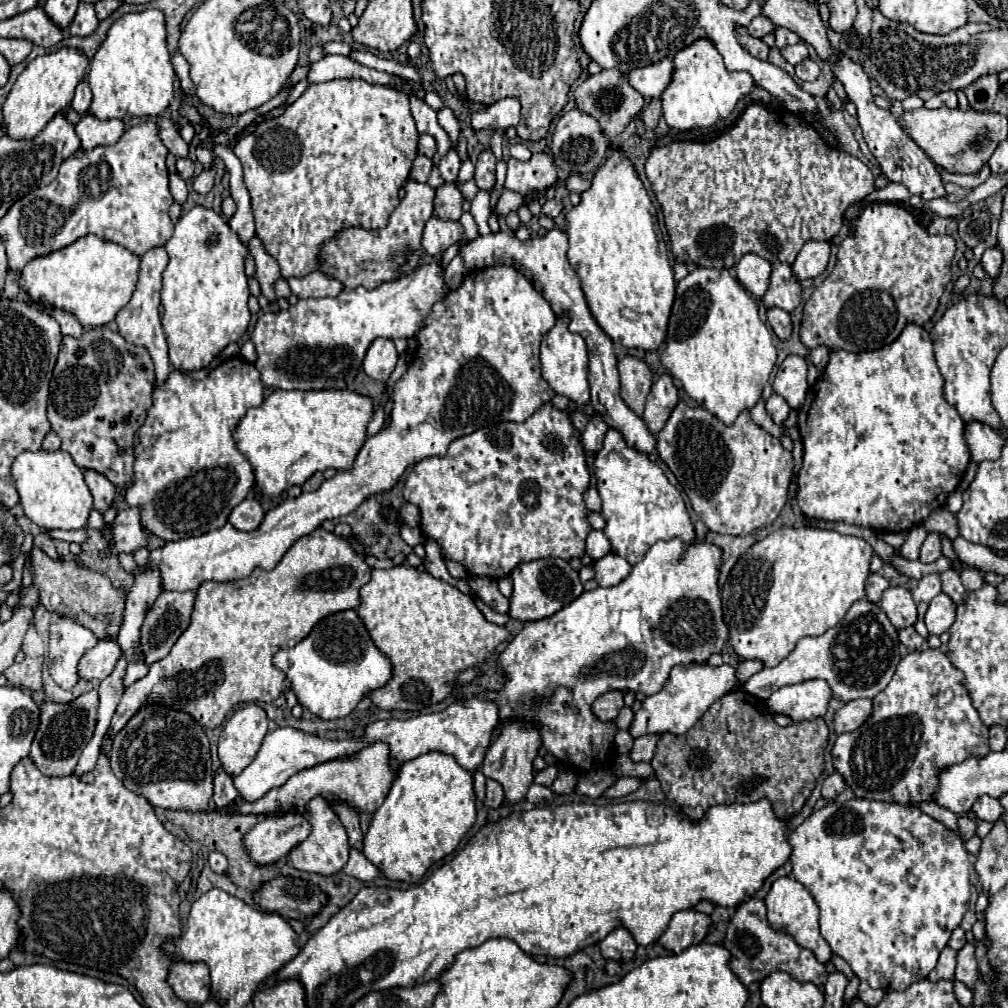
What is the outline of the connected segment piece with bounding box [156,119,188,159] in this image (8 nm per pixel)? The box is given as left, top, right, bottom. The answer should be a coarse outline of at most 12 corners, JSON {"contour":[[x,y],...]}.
{"contour":[[158,119],[160,137],[178,159],[188,157],[188,143],[170,119]]}

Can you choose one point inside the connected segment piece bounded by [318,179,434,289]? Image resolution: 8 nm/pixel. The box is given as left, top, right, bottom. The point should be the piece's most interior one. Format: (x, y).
(369, 257)

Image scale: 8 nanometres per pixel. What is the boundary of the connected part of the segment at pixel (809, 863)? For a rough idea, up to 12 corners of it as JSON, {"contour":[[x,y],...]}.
{"contour":[[850,799],[790,835],[820,933],[870,987],[936,967],[960,835]]}

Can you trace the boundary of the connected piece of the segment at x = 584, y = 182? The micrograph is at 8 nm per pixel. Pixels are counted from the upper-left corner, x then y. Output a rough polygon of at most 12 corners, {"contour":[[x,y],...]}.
{"contour":[[574,173],[564,179],[568,191],[582,193],[590,179]]}

